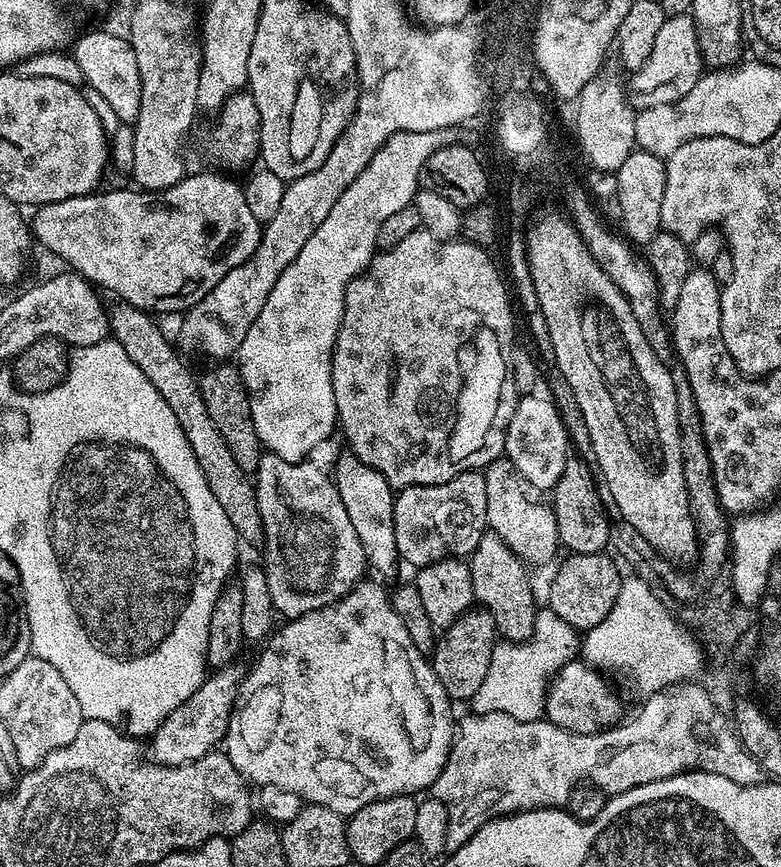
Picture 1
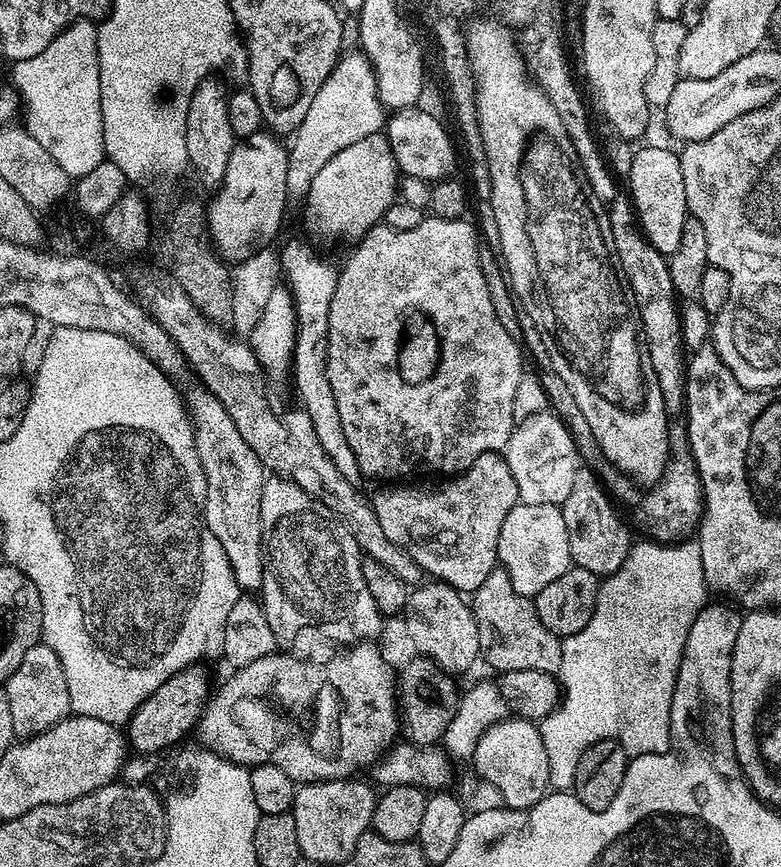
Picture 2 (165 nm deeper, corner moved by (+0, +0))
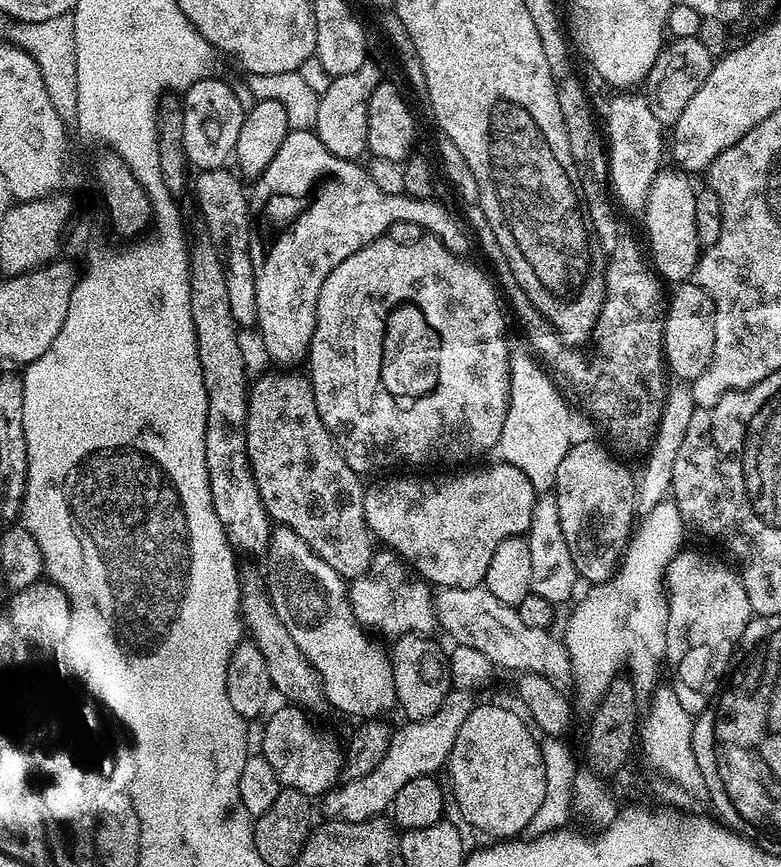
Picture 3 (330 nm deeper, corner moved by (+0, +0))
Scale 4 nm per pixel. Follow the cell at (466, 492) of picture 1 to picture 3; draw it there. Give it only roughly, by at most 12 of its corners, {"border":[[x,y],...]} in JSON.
{"border":[[512,465],[363,489],[368,531],[476,590],[538,497]]}

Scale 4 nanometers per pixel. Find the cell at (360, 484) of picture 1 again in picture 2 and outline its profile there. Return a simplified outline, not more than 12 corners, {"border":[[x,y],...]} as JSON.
{"border":[[306,244],[278,257],[296,305],[290,380],[343,478],[362,473],[328,377],[332,269]]}

